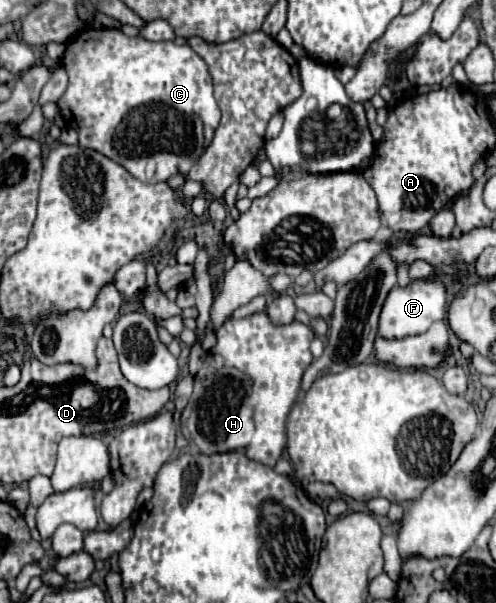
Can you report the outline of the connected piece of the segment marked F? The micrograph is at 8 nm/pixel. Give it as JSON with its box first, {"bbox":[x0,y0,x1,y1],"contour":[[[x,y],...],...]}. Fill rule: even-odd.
{"bbox":[378,278,448,340],"contour":[[[438,278],[410,282],[406,288],[396,286],[390,290],[390,294],[382,306],[378,334],[382,338],[388,338],[388,340],[424,334],[432,326],[432,322],[444,320],[446,312],[448,312],[448,294],[446,294],[444,284]]]}

